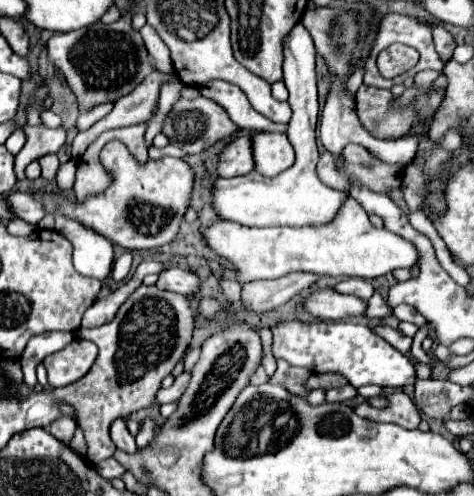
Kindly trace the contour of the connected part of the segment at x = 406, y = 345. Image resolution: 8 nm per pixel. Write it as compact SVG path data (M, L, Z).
M380 325L372 328L372 331L374 331L376 335L380 335L384 341L388 341L392 347L396 347L400 353L406 353L406 351L410 351L412 337L406 337L406 335L404 335L404 333L400 333L398 329Z

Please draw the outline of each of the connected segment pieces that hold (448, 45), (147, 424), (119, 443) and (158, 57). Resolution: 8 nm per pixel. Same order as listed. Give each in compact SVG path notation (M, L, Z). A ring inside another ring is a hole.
M434 25L434 43L436 43L436 51L438 51L440 59L450 61L456 43L454 43L452 35L442 25Z
M146 417L146 419L142 421L140 431L138 431L138 435L136 435L136 443L138 443L140 449L146 449L146 447L154 441L154 435L156 435L156 429L158 429L158 427L160 427L160 425L156 423L154 417Z
M116 419L110 427L110 437L114 441L114 445L126 453L136 453L138 447L134 443L134 437L128 433L128 427L126 427L126 421L124 419Z
M144 25L142 27L142 37L144 37L144 43L148 47L148 53L154 59L156 69L162 71L162 73L174 73L174 67L172 67L172 61L170 61L170 51L162 43L162 39L156 35L156 31L150 25Z

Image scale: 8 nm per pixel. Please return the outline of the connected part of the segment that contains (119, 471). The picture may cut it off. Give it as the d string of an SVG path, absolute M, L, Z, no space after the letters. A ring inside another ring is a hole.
M111 457L107 459L107 468L100 468L100 470L97 471L105 479L112 480L122 476L126 472L126 469L113 457Z

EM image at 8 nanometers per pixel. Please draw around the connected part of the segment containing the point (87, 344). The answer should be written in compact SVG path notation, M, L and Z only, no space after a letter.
M76 337L68 347L44 359L44 367L48 371L48 383L52 387L64 387L78 381L92 367L96 355L98 347L92 341Z

